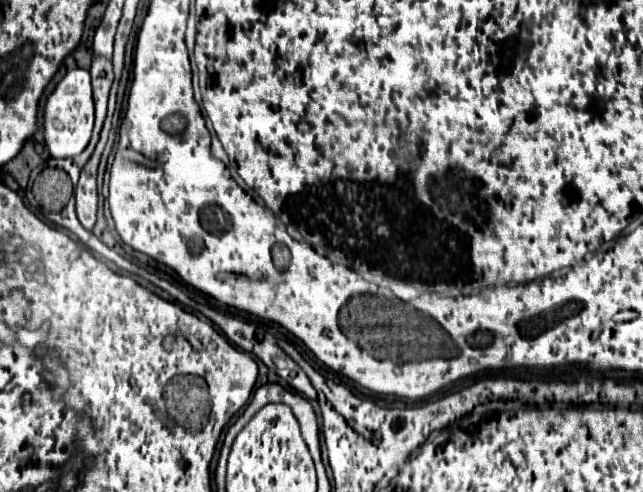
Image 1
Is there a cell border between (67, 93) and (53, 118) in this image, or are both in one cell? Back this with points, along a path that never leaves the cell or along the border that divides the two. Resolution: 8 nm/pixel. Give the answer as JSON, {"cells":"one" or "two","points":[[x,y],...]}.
{"cells":"one","points":[[55,103]]}

